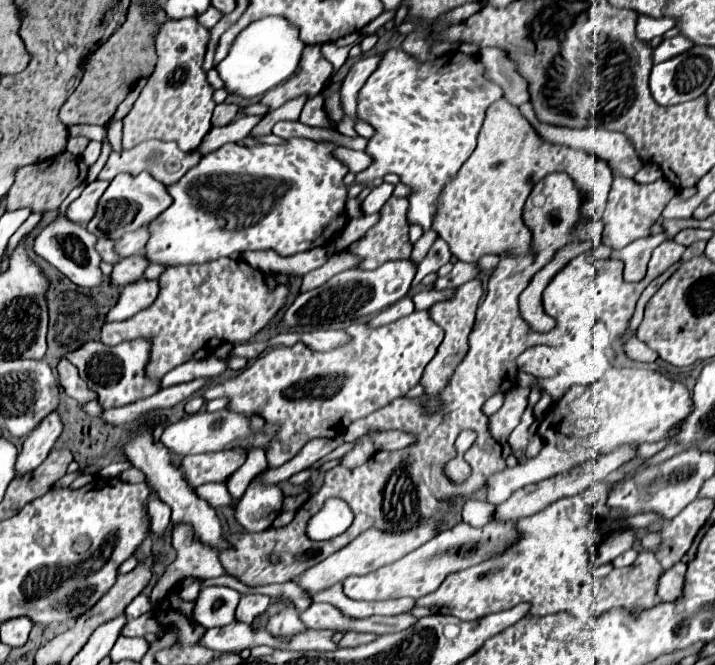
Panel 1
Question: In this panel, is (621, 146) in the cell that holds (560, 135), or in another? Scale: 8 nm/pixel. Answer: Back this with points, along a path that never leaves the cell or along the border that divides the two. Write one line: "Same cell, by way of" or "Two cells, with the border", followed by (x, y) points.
Same cell, by way of (619, 148)

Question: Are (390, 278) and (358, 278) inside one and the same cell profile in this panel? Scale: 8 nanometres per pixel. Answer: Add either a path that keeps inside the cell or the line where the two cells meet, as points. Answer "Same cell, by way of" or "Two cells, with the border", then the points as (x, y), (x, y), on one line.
Same cell, by way of (374, 276)

